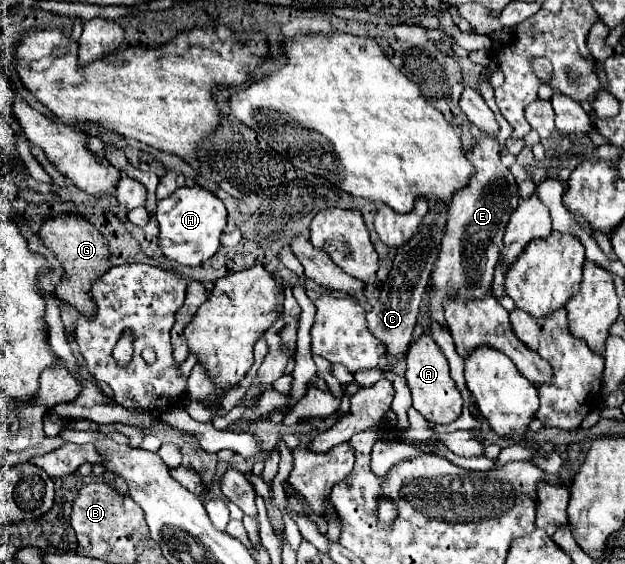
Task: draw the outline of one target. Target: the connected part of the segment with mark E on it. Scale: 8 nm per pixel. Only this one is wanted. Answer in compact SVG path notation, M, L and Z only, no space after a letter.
M481 137L475 147L467 151L467 159L475 165L475 175L469 185L453 195L449 205L449 219L445 223L445 233L439 247L439 257L431 273L429 287L433 291L427 309L429 317L445 327L443 301L449 297L463 297L465 301L483 299L493 283L495 265L501 253L501 239L509 223L511 213L517 209L519 193L515 177L507 167L503 167L499 157L499 143L491 137Z

